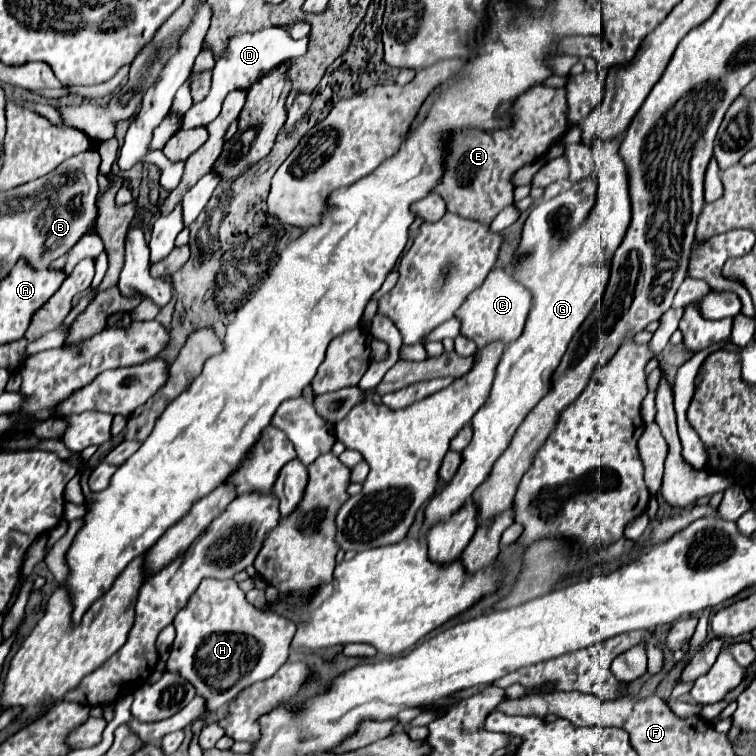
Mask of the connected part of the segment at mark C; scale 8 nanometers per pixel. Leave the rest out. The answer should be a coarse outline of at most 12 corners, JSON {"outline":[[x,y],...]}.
{"outline":[[502,268],[470,292],[456,316],[484,348],[514,342],[532,294]]}

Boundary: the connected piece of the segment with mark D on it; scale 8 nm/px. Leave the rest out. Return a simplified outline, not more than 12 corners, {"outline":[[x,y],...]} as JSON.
{"outline":[[279,27],[232,36],[216,58],[212,88],[184,114],[184,128],[210,124],[232,90],[250,88],[309,36]]}

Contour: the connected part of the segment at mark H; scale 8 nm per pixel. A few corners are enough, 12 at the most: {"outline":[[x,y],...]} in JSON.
{"outline":[[206,578],[166,662],[208,710],[268,680],[296,624]]}

